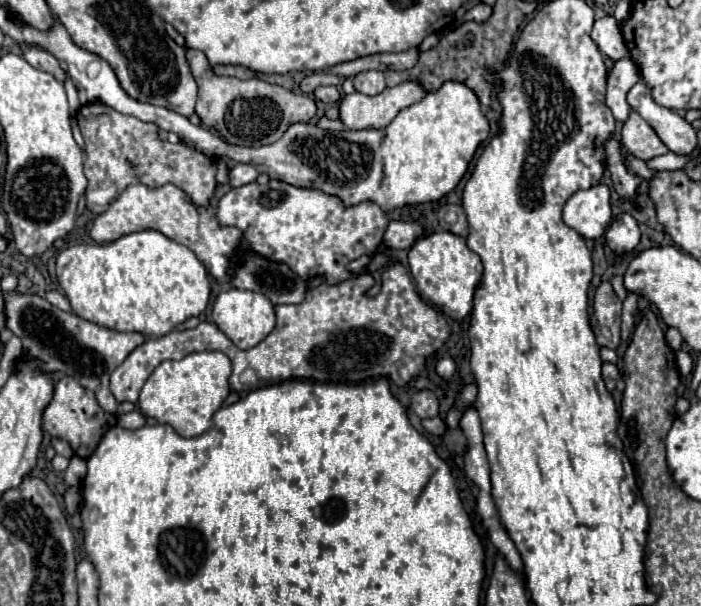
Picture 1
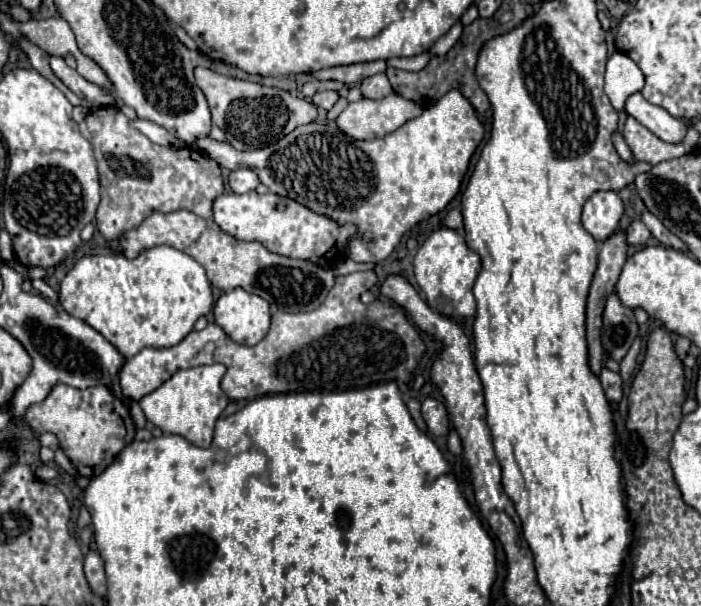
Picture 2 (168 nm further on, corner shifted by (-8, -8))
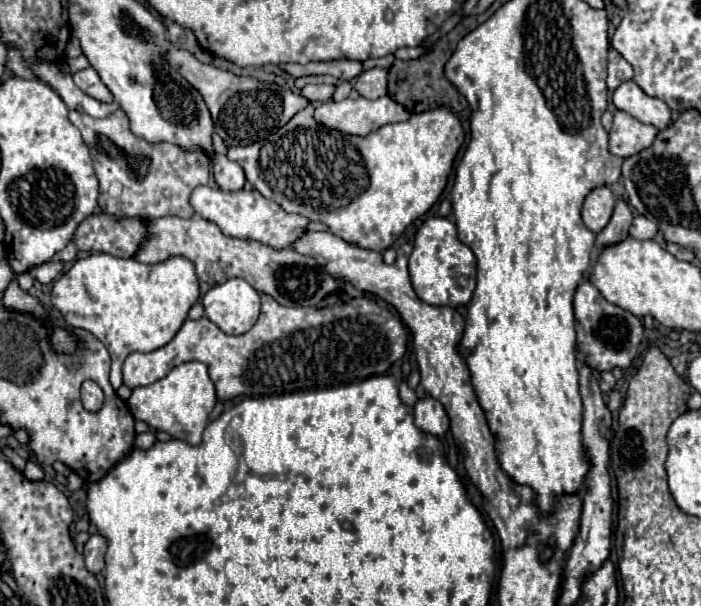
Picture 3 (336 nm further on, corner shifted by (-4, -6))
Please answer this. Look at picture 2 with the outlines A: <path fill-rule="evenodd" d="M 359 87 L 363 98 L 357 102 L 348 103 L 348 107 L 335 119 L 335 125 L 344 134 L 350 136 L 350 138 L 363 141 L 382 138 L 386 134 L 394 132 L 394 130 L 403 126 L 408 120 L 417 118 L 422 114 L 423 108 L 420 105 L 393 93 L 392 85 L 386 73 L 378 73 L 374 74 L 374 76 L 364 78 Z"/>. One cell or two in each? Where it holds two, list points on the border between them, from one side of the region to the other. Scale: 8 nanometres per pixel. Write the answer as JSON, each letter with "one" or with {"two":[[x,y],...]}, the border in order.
{"A":{"two":[[392,93],[390,92],[380,99],[363,97]]}}

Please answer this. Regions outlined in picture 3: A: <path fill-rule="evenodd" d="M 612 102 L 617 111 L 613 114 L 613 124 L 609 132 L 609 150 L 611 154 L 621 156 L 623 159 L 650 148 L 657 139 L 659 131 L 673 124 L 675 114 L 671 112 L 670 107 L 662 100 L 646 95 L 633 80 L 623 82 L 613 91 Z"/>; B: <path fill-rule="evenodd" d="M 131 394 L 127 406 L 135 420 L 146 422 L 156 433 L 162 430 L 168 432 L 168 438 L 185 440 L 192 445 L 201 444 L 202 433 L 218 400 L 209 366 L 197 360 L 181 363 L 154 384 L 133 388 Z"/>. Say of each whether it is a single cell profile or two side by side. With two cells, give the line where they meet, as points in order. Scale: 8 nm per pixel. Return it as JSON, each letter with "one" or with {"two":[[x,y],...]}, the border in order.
{"A":{"two":[[617,110],[627,111],[641,123],[651,124],[658,131]]},"B":"one"}

